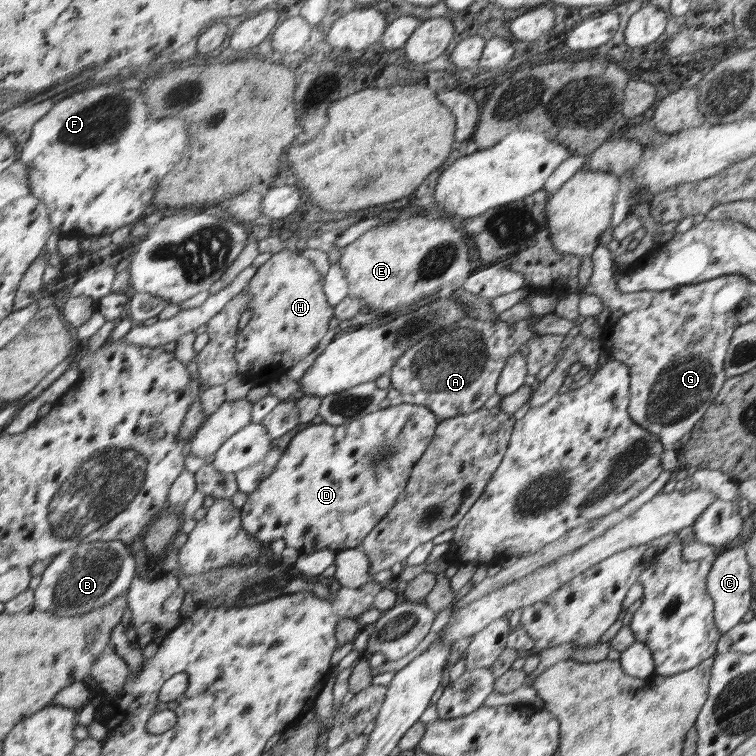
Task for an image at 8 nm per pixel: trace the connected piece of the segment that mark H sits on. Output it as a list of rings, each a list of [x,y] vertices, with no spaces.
[[[282,250],[275,253],[254,273],[243,292],[249,292],[253,300],[248,304],[252,317],[238,335],[236,362],[240,373],[258,374],[272,370],[286,362],[286,370],[299,363],[318,346],[328,332],[328,322],[334,318],[334,308],[328,305],[322,292],[324,278],[314,264],[298,252]]]

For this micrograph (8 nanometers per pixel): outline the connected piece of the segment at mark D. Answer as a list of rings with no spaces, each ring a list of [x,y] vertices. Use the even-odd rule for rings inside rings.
[[[404,402],[396,406],[376,410],[376,412],[367,414],[362,418],[353,418],[350,422],[340,426],[334,426],[332,423],[323,421],[322,423],[313,424],[312,426],[308,426],[308,428],[304,428],[304,430],[298,432],[298,434],[291,439],[289,446],[281,455],[272,474],[270,474],[266,480],[262,480],[259,484],[259,488],[256,488],[252,494],[248,495],[248,501],[241,509],[242,527],[244,527],[252,537],[256,537],[256,539],[262,543],[269,544],[275,540],[285,540],[285,546],[296,548],[298,554],[300,554],[304,561],[312,552],[316,552],[317,550],[330,549],[336,550],[339,553],[340,551],[357,547],[364,540],[364,537],[368,535],[370,530],[372,530],[374,526],[380,522],[380,519],[386,516],[388,511],[396,504],[398,496],[401,496],[401,492],[404,490],[410,478],[414,464],[416,464],[416,462],[420,460],[420,456],[426,452],[428,444],[430,444],[432,437],[434,437],[436,426],[438,426],[436,414],[428,409],[428,407]]]

